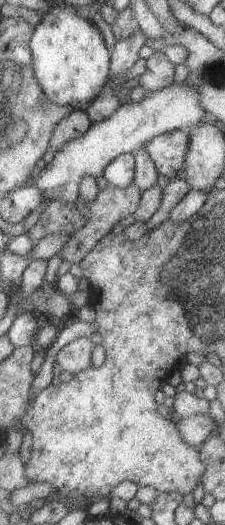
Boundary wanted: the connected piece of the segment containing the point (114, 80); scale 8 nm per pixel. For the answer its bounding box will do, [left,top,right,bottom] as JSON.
[109,31,147,103]

